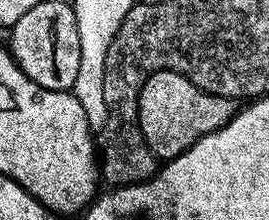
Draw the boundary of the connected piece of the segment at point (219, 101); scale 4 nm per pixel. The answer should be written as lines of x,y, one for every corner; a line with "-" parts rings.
171,70
152,73
139,92
139,128
146,146
159,161
167,162
182,154
198,139
218,131
238,113
237,99
206,93
198,85

